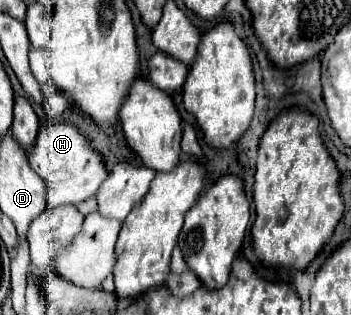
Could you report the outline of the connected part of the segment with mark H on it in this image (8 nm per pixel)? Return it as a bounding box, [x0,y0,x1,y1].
[29,119,109,209]

